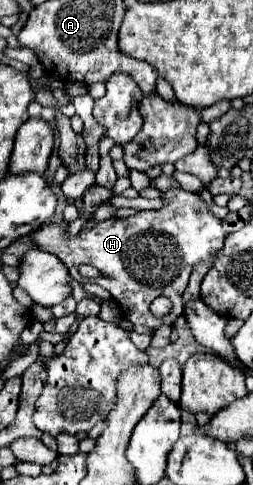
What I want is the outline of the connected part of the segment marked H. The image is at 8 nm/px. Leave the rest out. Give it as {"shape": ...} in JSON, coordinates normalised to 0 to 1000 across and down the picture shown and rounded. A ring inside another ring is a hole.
{"shape":[[[688,388],[648,400],[648,412],[664,425],[632,433],[561,433],[506,449],[435,449],[308,487],[261,482],[269,458],[253,454],[237,462],[174,462],[126,482],[126,499],[158,515],[221,524],[308,581],[316,544],[356,544],[411,561],[411,569],[372,581],[435,602],[490,652],[522,668],[561,668],[617,680],[640,668],[688,668],[688,660],[719,647],[719,602],[743,590],[759,548],[822,536],[838,520],[862,520],[893,491],[877,454],[838,445],[783,400]],[[632,610],[680,623],[672,647],[640,656],[593,643],[601,619]]]}

